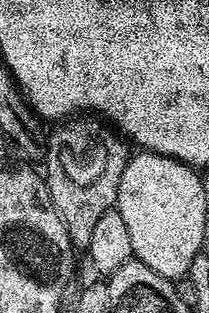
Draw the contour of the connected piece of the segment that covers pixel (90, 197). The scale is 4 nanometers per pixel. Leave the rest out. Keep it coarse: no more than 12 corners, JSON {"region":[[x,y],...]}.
{"region":[[94,117],[46,139],[48,192],[72,246],[115,208],[129,144]]}

